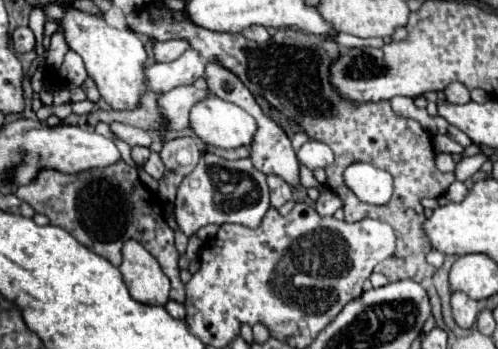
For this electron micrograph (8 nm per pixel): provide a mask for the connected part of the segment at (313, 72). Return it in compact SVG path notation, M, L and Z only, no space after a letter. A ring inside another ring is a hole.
M185 16L177 20L183 24L183 38L205 60L217 60L219 64L227 66L255 96L263 96L271 106L275 106L287 118L295 120L311 138L325 142L333 148L337 168L325 170L327 186L345 202L345 220L357 222L363 218L373 218L389 224L395 230L397 248L385 262L375 268L375 272L385 274L389 282L421 282L423 278L435 274L435 268L425 262L431 244L423 234L425 218L421 198L439 198L441 194L445 194L449 184L455 180L455 174L443 174L435 168L431 136L419 126L419 122L397 116L391 110L389 102L377 102L371 106L351 106L351 102L343 102L343 98L335 94L335 88L331 86L327 74L331 62L339 56L339 46L335 42L323 40L321 36L303 32L299 28L281 28L281 32L277 32L275 38L267 42L267 66L251 66L253 50L259 50L261 46L253 46L249 40L243 38L243 34L211 32L201 26L195 26ZM355 162L379 166L393 176L395 194L387 204L371 206L351 194L351 190L345 186L343 170Z

